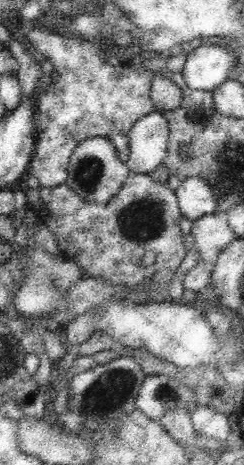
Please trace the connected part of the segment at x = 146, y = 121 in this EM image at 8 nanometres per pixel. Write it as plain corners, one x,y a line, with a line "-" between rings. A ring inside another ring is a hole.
160,112
142,117
130,132
127,166
136,174
150,174
163,163
169,142
169,123

